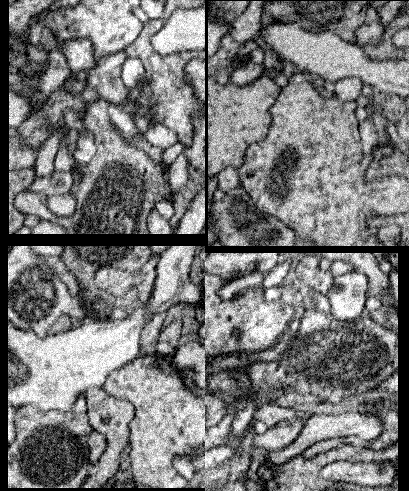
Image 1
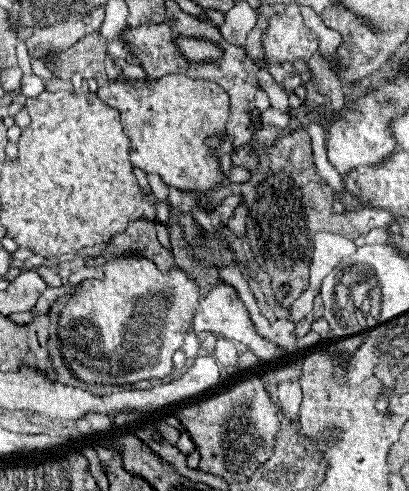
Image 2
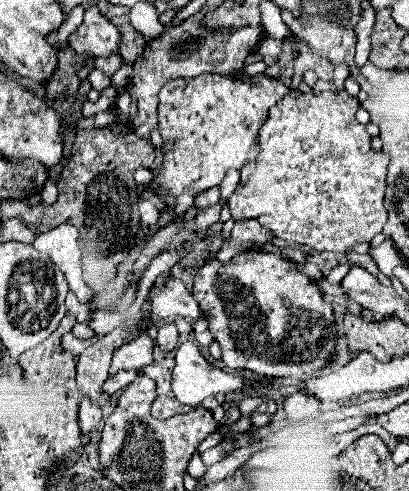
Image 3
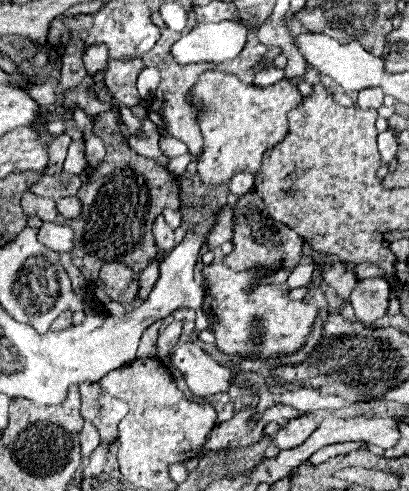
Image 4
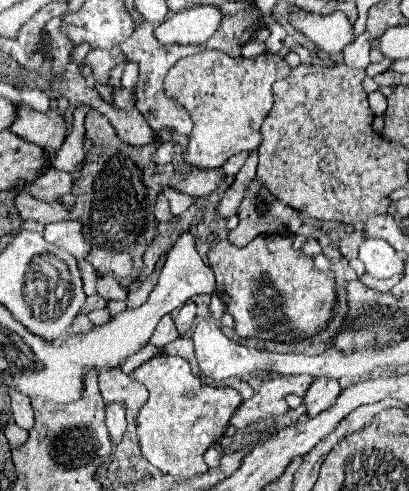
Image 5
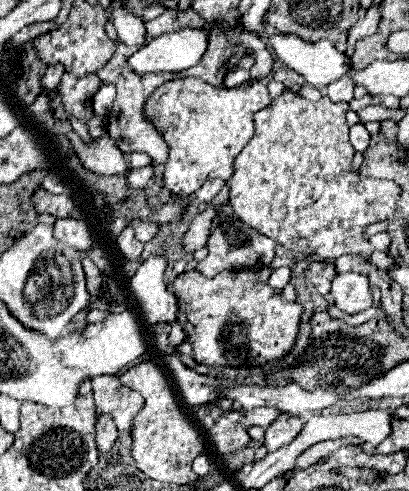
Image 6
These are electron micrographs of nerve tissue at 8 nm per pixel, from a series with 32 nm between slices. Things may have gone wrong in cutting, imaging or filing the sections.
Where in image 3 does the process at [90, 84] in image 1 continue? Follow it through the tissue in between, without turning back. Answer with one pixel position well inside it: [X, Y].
[109, 66]

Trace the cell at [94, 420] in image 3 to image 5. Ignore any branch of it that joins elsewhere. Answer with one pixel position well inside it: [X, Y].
[116, 420]

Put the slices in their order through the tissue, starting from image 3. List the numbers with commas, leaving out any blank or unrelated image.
3, 2, 5, 6, 4, 1

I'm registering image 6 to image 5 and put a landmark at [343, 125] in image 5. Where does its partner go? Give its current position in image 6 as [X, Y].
[324, 158]

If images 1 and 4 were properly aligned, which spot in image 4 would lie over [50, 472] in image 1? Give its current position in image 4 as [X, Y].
[40, 464]

